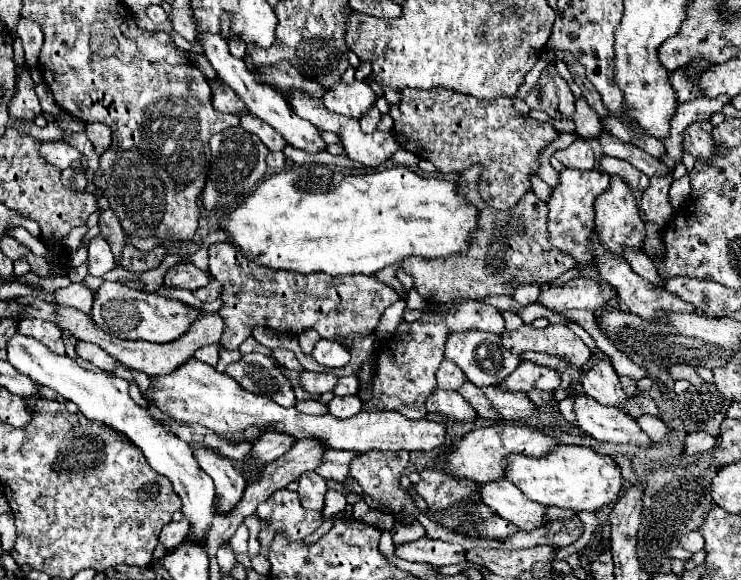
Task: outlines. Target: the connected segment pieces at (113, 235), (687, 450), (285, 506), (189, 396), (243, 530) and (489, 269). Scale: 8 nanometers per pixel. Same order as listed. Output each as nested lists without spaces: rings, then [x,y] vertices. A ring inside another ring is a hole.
[[[102,210],[102,214],[100,214],[100,234],[108,240],[112,252],[114,252],[116,264],[120,266],[120,256],[122,256],[122,250],[126,246],[126,242],[124,242],[126,238],[124,238],[124,232],[120,228],[120,222],[114,216],[112,210]]]
[[[696,432],[696,434],[688,434],[684,440],[684,454],[700,454],[700,452],[708,452],[716,446],[716,438],[708,436],[706,432]]]
[[[286,488],[274,492],[266,502],[262,502],[256,508],[256,516],[262,522],[258,542],[264,548],[268,548],[280,532],[286,534],[288,542],[298,542],[322,524],[322,512],[306,512],[302,504],[298,504],[298,494]]]
[[[192,358],[174,376],[156,376],[156,384],[148,388],[146,398],[156,402],[156,406],[172,416],[174,420],[186,424],[202,424],[224,436],[244,436],[244,430],[258,426],[260,430],[282,432],[294,440],[312,438],[330,450],[434,450],[444,444],[444,426],[430,420],[408,420],[400,412],[360,412],[346,420],[338,420],[330,414],[302,414],[296,408],[284,408],[266,396],[244,390],[234,378],[220,374],[216,368]]]
[[[242,524],[230,539],[231,546],[236,552],[248,554],[248,528]]]
[[[470,166],[458,178],[456,192],[466,198],[478,210],[478,226],[470,234],[466,252],[450,254],[446,258],[422,260],[410,256],[402,262],[402,268],[412,274],[414,286],[425,301],[446,304],[458,300],[484,300],[494,294],[512,294],[520,284],[550,284],[566,270],[574,268],[574,260],[558,250],[548,252],[548,204],[542,202],[532,190],[510,212],[498,212],[482,202],[478,194],[480,168]]]

